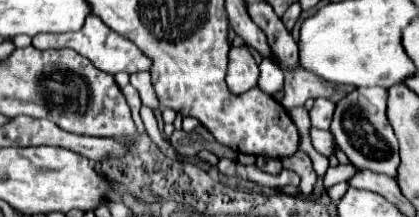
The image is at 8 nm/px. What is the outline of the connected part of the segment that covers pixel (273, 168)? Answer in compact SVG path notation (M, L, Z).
M258 156L258 162L256 162L262 170L266 170L268 174L278 174L282 170L282 164L278 158L268 158L268 156Z

